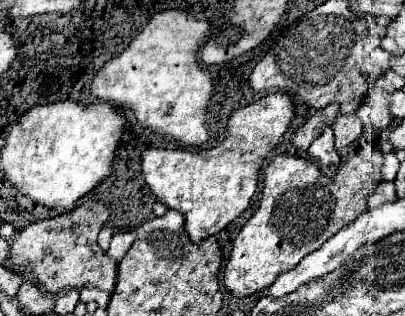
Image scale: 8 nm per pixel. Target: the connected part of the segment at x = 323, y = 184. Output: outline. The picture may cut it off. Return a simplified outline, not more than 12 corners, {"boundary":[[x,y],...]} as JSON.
{"boundary":[[382,154],[276,156],[224,284],[272,286],[366,210]]}

